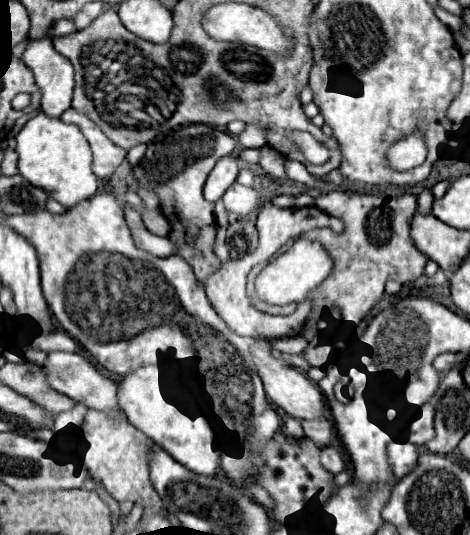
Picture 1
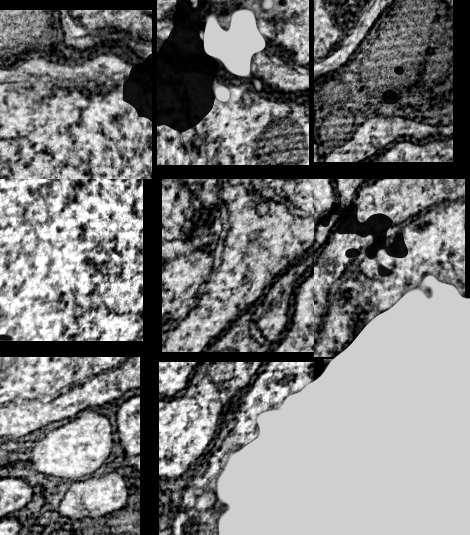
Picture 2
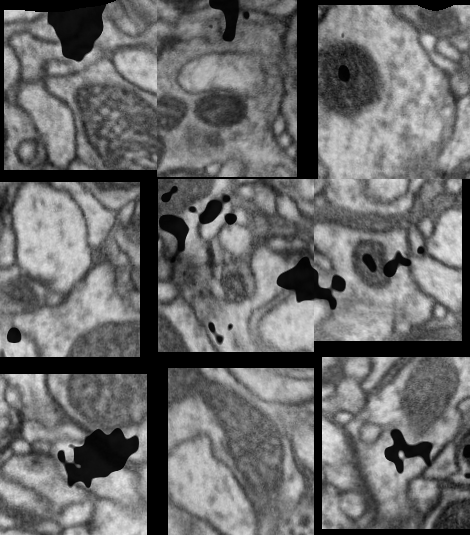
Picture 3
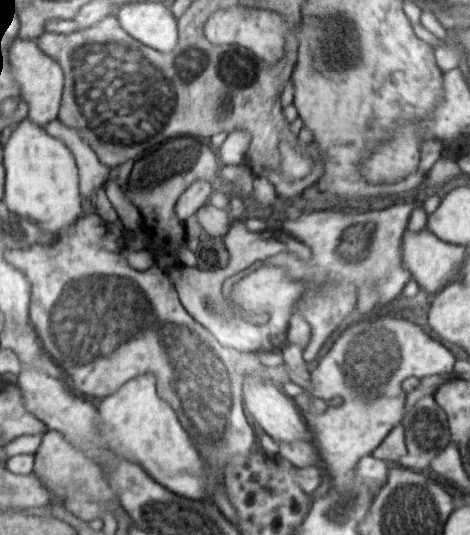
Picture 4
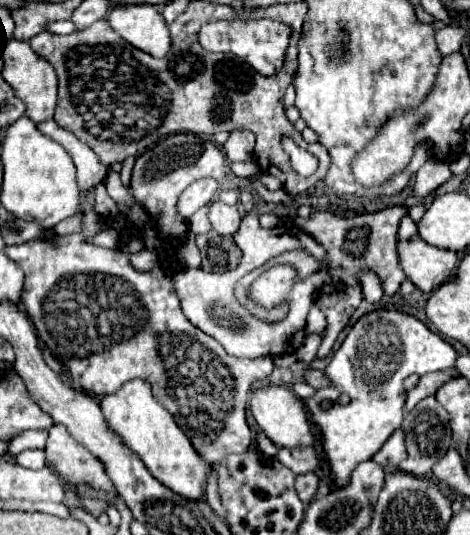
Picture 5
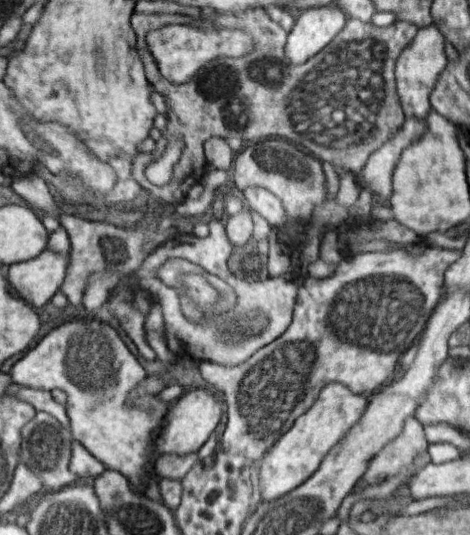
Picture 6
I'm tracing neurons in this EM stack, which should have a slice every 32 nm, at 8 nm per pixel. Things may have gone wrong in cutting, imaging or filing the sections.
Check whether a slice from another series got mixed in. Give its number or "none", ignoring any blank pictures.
2

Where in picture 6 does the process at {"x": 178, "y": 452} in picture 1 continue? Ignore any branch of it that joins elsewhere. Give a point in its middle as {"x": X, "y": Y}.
{"x": 294, "y": 457}

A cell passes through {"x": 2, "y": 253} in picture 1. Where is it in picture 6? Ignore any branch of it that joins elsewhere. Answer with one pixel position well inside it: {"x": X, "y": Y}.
{"x": 466, "y": 271}

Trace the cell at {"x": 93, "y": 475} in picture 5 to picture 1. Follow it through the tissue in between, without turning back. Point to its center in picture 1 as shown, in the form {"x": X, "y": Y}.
{"x": 120, "y": 458}

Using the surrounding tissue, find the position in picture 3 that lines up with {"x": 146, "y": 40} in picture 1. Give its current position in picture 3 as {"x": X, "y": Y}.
{"x": 145, "y": 91}

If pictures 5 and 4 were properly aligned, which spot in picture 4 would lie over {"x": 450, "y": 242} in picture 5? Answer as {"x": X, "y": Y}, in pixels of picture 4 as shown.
{"x": 462, "y": 237}

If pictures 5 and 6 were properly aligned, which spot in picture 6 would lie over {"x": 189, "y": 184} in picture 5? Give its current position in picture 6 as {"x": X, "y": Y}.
{"x": 268, "y": 190}

